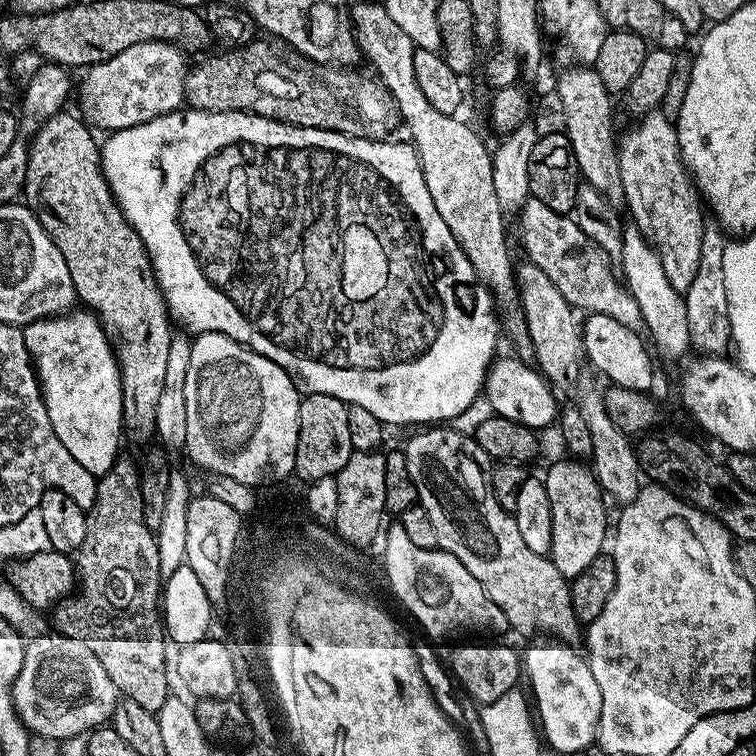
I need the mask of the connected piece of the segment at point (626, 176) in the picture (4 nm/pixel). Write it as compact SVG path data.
M660 110L641 115L639 119L618 140L626 212L632 215L631 223L647 236L662 258L662 270L666 270L670 286L683 294L694 282L694 274L698 274L706 212L680 153L675 123L666 119Z

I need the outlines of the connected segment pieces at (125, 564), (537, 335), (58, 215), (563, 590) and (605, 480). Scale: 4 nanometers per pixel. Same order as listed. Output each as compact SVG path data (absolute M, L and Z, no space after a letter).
M121 454L116 458L116 465L110 469L105 476L99 477L96 481L96 501L92 508L87 509L88 513L88 529L86 530L86 538L82 542L82 546L78 549L74 556L76 565L76 575L78 577L78 587L75 589L74 595L67 599L61 600L51 613L52 620L56 623L55 631L61 636L69 636L75 640L81 640L90 651L94 654L94 658L98 658L98 662L102 662L102 666L106 666L106 674L110 674L110 678L116 683L116 690L121 697L138 702L138 706L142 706L142 710L150 710L157 713L162 710L162 706L168 701L170 689L168 689L168 676L170 672L164 663L169 663L170 652L164 649L166 643L166 631L164 617L162 615L162 577L160 575L160 559L158 558L158 546L153 529L148 528L146 518L143 516L143 496L142 486L140 485L141 465L131 460L127 454Z
M523 261L523 265L517 267L517 285L520 292L520 308L524 313L524 320L527 322L528 336L532 340L532 347L535 361L536 359L544 364L542 372L545 377L553 378L557 376L558 379L564 380L568 376L568 372L564 368L576 368L582 361L582 355L584 353L584 341L583 335L577 320L575 309L566 302L566 298L563 298L562 292L558 290L554 282L550 281L538 266L534 266L531 261Z
M63 110L50 117L32 137L22 200L62 252L79 303L95 312L116 352L122 378L123 435L127 439L129 436L136 444L147 445L147 440L156 436L158 402L162 399L162 386L166 382L166 357L170 355L174 328L170 323L164 292L158 286L152 269L152 257L117 206L106 182L101 169L100 146L92 137L93 129L79 115L71 116L68 112Z
M432 426L427 430L416 430L412 437L408 440L408 445L403 445L402 451L405 454L406 466L410 472L411 478L414 480L414 486L417 487L419 496L419 507L426 510L426 514L430 514L430 522L434 525L434 531L438 533L438 542L444 551L454 554L454 558L458 558L458 562L462 562L462 566L466 566L466 570L470 570L470 574L474 574L474 578L478 578L478 582L482 582L482 590L486 590L486 594L498 606L498 610L502 610L506 614L509 625L513 629L517 628L520 632L545 632L545 637L555 638L560 642L576 642L572 640L581 639L582 625L580 619L576 617L576 611L572 605L572 589L570 587L569 577L563 576L558 570L558 566L554 566L554 562L548 556L542 554L534 554L534 550L530 550L530 546L526 546L526 542L522 542L522 533L518 530L518 522L515 515L509 509L503 508L498 502L496 495L492 493L492 485L490 483L489 473L484 472L484 468L472 456L478 458L484 456L482 446L478 446L478 442L469 433L458 432L451 426Z
M584 388L580 392L578 407L582 418L589 426L588 436L593 439L593 450L590 457L590 467L595 474L597 482L609 497L617 500L617 505L623 506L638 498L642 487L642 473L640 471L640 458L633 441L614 422L610 422L610 414L606 414L604 397L601 389Z

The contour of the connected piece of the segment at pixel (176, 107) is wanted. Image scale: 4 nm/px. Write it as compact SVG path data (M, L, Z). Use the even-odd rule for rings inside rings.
M144 41L109 60L91 65L83 73L84 81L80 84L83 119L97 129L108 128L109 133L114 133L181 111L186 100L184 80L190 71L184 57L185 53L175 44Z

